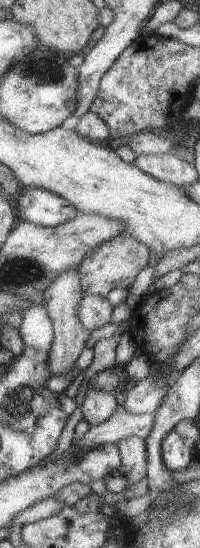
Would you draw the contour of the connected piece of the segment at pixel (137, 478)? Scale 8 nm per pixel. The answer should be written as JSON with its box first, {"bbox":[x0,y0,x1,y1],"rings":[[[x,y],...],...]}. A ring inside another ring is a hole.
{"bbox":[119,437,146,485],"rings":[[[129,437],[119,441],[121,470],[129,485],[141,482],[146,476],[146,444],[143,439]]]}

